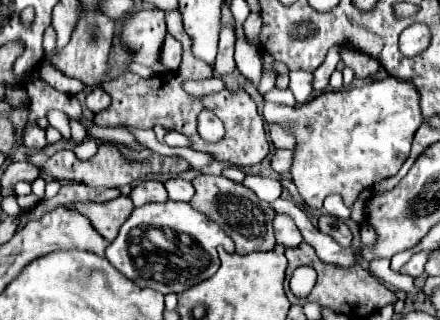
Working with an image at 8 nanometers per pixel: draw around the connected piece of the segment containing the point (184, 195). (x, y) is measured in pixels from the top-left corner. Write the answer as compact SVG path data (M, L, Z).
M181 176L165 180L165 188L169 192L169 200L173 200L173 202L189 202L195 194L193 184Z

